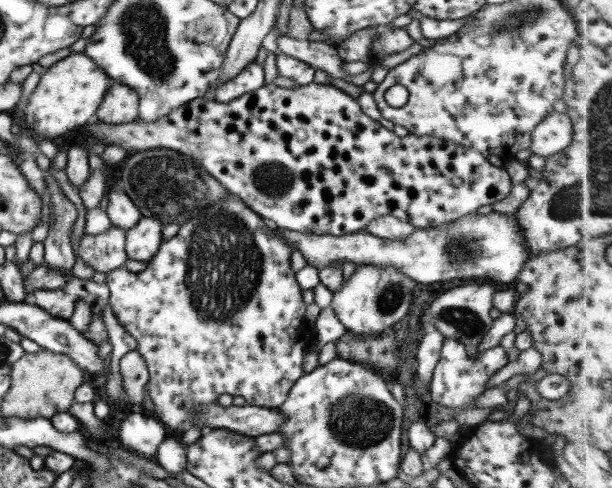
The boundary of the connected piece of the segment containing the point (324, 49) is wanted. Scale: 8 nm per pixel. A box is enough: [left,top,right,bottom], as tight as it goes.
[277,36,348,80]

